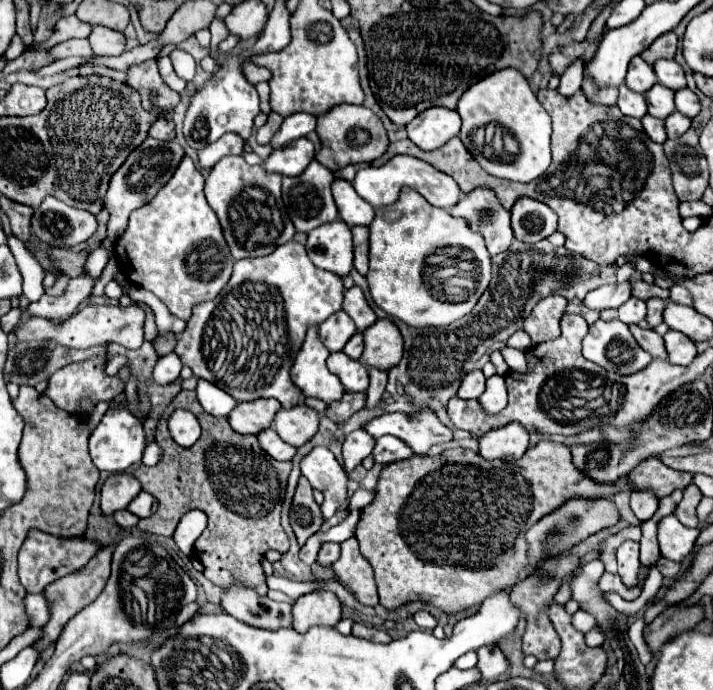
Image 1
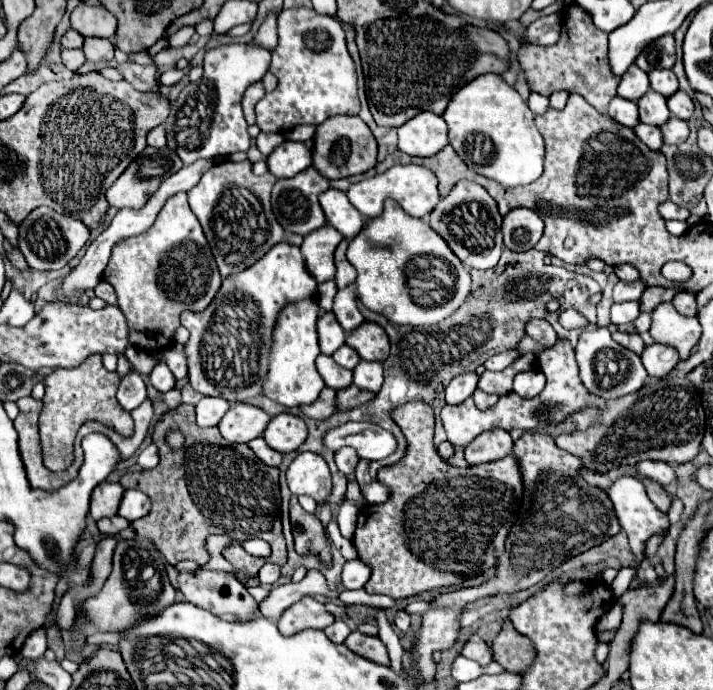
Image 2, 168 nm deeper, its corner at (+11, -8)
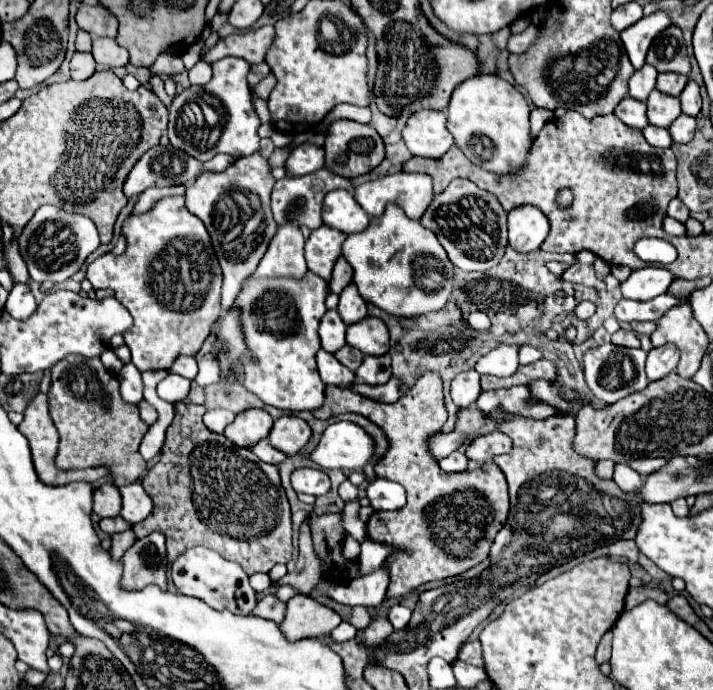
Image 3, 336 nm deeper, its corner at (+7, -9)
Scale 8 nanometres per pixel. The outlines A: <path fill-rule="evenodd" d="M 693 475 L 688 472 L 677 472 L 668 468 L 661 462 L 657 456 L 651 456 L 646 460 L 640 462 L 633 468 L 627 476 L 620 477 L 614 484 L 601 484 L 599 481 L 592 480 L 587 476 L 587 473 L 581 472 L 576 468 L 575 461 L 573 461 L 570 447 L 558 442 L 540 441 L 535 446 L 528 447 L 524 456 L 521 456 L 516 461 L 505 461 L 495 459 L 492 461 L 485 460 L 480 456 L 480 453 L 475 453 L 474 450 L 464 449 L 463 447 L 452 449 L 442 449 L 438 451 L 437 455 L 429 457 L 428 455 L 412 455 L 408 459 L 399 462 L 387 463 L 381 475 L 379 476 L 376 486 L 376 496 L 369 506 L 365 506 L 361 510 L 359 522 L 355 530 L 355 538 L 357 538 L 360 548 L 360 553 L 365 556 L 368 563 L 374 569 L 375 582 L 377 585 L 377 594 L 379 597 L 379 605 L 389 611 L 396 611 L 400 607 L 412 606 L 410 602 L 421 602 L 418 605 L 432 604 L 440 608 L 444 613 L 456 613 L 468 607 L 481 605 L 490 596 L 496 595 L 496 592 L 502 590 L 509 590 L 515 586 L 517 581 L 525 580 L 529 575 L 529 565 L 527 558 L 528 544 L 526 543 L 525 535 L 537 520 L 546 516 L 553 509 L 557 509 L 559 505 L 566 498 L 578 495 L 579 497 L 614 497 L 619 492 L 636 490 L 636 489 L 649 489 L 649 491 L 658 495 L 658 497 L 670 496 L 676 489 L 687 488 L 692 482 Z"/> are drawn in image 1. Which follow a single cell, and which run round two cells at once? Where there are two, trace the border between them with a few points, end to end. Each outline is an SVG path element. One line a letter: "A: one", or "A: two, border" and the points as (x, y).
A: one

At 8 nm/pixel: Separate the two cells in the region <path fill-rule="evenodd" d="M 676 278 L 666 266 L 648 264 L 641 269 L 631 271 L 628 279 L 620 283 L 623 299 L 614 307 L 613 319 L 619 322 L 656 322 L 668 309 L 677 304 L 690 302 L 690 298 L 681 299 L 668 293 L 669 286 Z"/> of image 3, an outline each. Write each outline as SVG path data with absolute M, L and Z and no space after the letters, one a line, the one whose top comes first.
M648 264L646 267L631 271L628 279L620 283L620 289L625 299L649 301L668 292L675 279L666 266Z
M668 292L649 301L623 298L614 307L613 319L617 322L656 322L668 309L683 302L690 302L690 298L683 300Z

